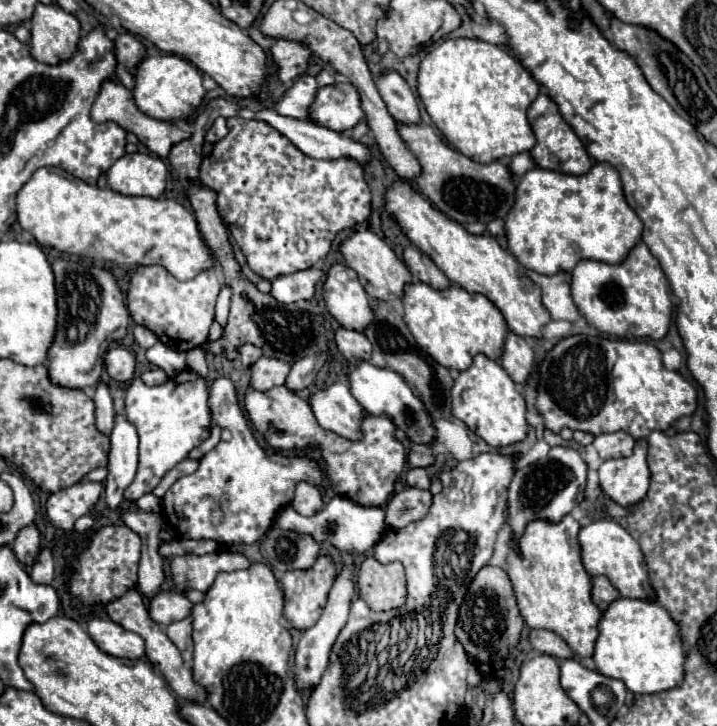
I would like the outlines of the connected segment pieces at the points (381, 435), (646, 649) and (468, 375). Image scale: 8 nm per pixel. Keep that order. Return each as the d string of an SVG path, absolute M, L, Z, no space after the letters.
M274 387L268 393L250 389L246 393L246 411L266 443L276 451L292 449L322 449L322 459L326 463L326 475L332 483L336 495L342 495L358 505L382 507L394 493L394 483L404 469L406 451L396 439L396 427L388 417L368 415L362 419L362 439L350 441L318 425L310 403L290 393L286 387Z
M616 599L598 621L594 665L602 675L624 681L632 693L658 693L678 687L684 679L684 647L678 629L680 625L656 601Z
M476 355L472 365L458 373L452 385L452 415L464 421L470 431L474 431L492 447L518 443L526 437L528 431L526 403L516 391L516 383L500 367L498 361L486 355Z

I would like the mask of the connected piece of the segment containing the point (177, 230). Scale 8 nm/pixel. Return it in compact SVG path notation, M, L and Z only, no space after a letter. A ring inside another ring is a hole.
M42 167L38 169L30 181L16 195L16 211L18 223L24 231L30 231L36 241L44 247L54 247L66 255L80 255L90 259L108 259L120 265L164 265L176 279L192 279L204 269L216 265L212 253L202 241L194 215L184 209L178 201L172 199L152 199L152 197L126 197L112 189L100 189L96 185L88 185L86 181L56 169ZM122 219L132 219L132 233L124 227Z

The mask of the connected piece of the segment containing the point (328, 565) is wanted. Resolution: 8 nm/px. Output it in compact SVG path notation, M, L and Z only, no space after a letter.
M318 557L316 563L306 571L286 571L280 579L280 587L284 591L284 615L296 629L310 629L318 617L322 615L322 609L326 605L330 587L336 579L336 567L332 557Z

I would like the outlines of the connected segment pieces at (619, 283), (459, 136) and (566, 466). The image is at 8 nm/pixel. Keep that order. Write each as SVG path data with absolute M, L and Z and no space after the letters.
M642 241L636 243L628 257L618 265L592 259L580 261L572 271L572 299L588 325L622 339L658 341L666 335L670 325L672 303L668 279L662 273L658 259Z
M448 39L432 49L418 67L418 97L424 103L432 123L454 149L478 163L510 159L522 151L530 151L536 145L536 137L526 119L526 111L536 99L538 89L540 85L508 53L506 47L478 39Z
M554 447L550 453L524 469L518 469L510 483L508 497L508 519L514 535L522 535L524 527L534 519L548 519L552 523L560 521L572 511L576 503L584 499L586 489L586 463L570 447Z

